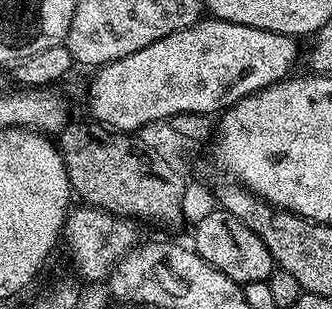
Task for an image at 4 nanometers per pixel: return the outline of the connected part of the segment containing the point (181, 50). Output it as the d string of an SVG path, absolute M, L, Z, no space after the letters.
M199 19L196 24L184 27L180 31L176 31L172 35L164 35L164 39L156 39L156 43L148 43L148 47L144 47L140 51L132 51L132 55L128 55L124 59L116 59L110 61L107 65L101 66L97 70L98 73L90 81L90 90L86 93L86 105L90 108L89 116L99 123L105 123L109 128L120 133L134 133L138 128L148 127L154 121L164 121L173 119L181 115L181 113L208 113L211 115L221 114L223 111L235 105L240 99L244 99L248 95L258 93L261 89L266 89L270 85L274 85L278 81L284 81L291 76L294 64L298 61L298 45L299 38L292 35L284 35L276 31L264 31L260 27L248 27L240 23L232 23L231 21L219 21L217 19Z

